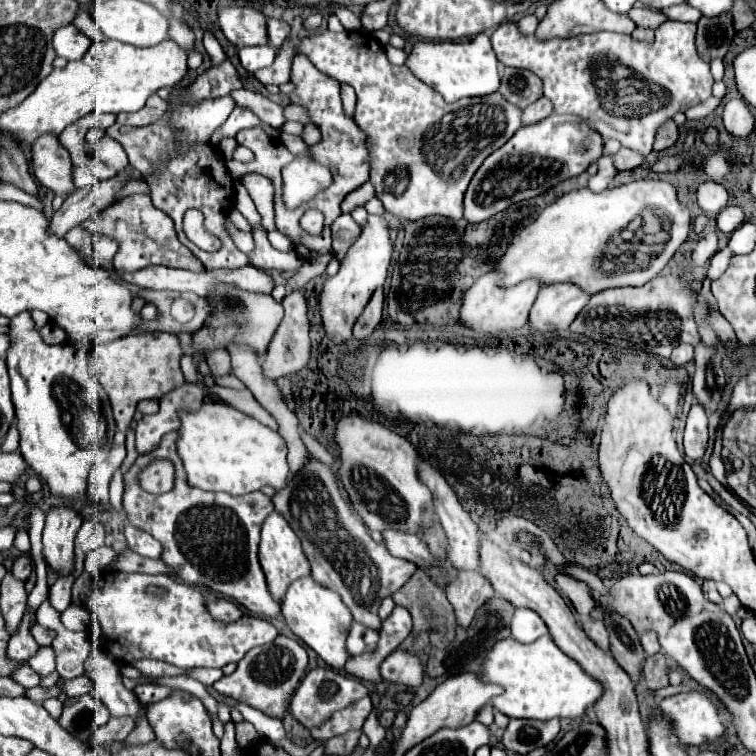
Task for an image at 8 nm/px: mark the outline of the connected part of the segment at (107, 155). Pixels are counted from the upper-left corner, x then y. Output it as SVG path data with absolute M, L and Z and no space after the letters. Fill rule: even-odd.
M103 137L103 139L97 143L97 147L93 149L93 157L101 159L105 165L113 167L115 171L123 171L123 169L129 165L127 153L125 153L123 147L121 147L115 139L111 139L111 137Z

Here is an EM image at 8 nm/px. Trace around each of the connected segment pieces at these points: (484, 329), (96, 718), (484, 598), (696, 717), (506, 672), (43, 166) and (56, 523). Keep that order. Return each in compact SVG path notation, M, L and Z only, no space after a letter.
M501 273L483 275L481 279L477 279L477 283L473 283L473 287L463 297L461 321L481 335L509 335L511 331L523 327L537 299L537 291L543 287L541 283L537 283L537 279L527 279L513 287L503 287L499 285L501 277L503 277Z
M93 693L81 697L67 697L63 703L63 715L59 717L61 727L83 743L91 741L93 733L107 721L109 711Z
M459 571L453 585L447 589L449 603L455 607L459 625L467 627L477 613L489 599L495 597L491 583L477 571Z
M685 691L673 697L665 697L659 705L665 715L677 727L677 737L685 745L705 745L721 739L725 735L725 723L719 717L719 699L707 691Z
M549 635L539 637L529 645L523 645L513 637L497 641L483 663L481 677L489 683L499 683L505 689L503 695L491 701L493 707L507 717L519 719L581 719L603 695L603 685L587 675L575 659L567 657Z
M53 135L40 137L32 145L33 173L37 181L61 197L69 197L77 187L73 183L73 163L69 153Z
M49 509L43 529L43 557L57 577L75 573L75 537L81 517L73 509Z

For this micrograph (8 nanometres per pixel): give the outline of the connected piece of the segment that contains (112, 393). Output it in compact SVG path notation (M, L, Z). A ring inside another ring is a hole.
M163 331L145 333L139 337L125 337L97 347L97 357L101 361L97 381L101 383L101 387L109 397L115 425L119 431L123 433L127 431L135 407L141 399L159 399L161 395L169 393L173 387L183 383L183 373L179 369L181 355L183 351L179 347L177 335Z

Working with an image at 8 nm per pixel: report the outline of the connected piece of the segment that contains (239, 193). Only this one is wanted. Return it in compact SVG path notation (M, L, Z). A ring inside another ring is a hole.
M235 183L235 207L241 209L243 217L251 225L251 231L257 229L257 227L261 227L261 215L257 213L257 209L255 209L255 205L253 205L247 189L243 187L243 183Z

